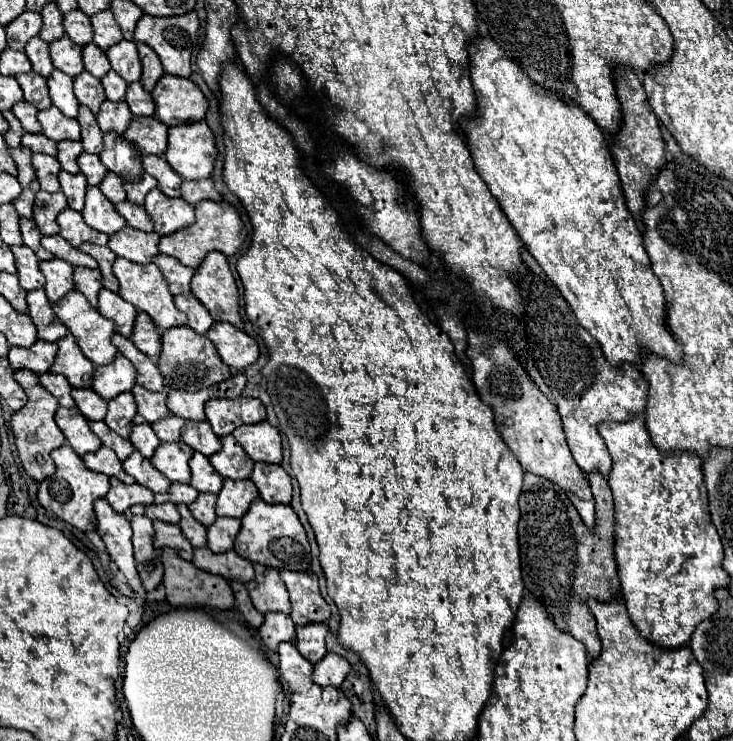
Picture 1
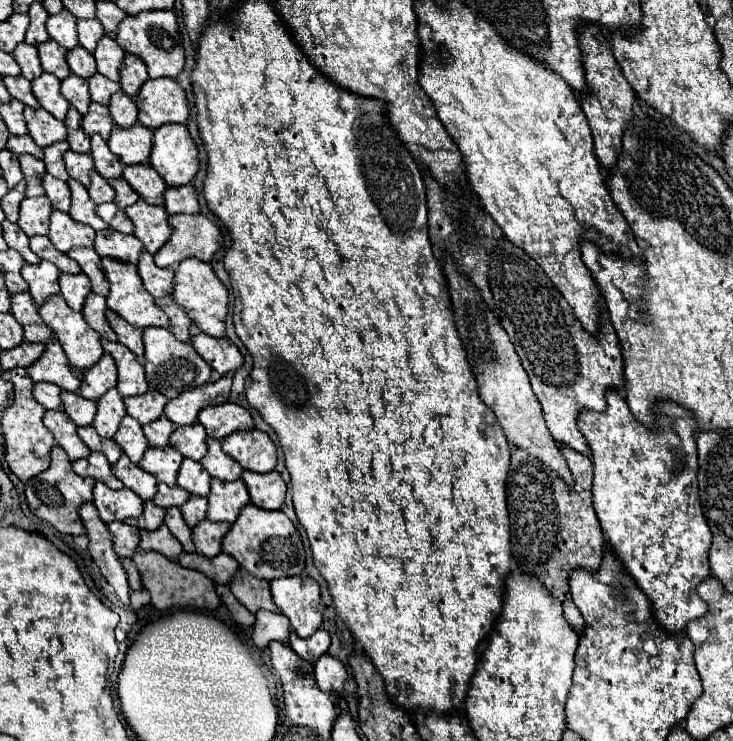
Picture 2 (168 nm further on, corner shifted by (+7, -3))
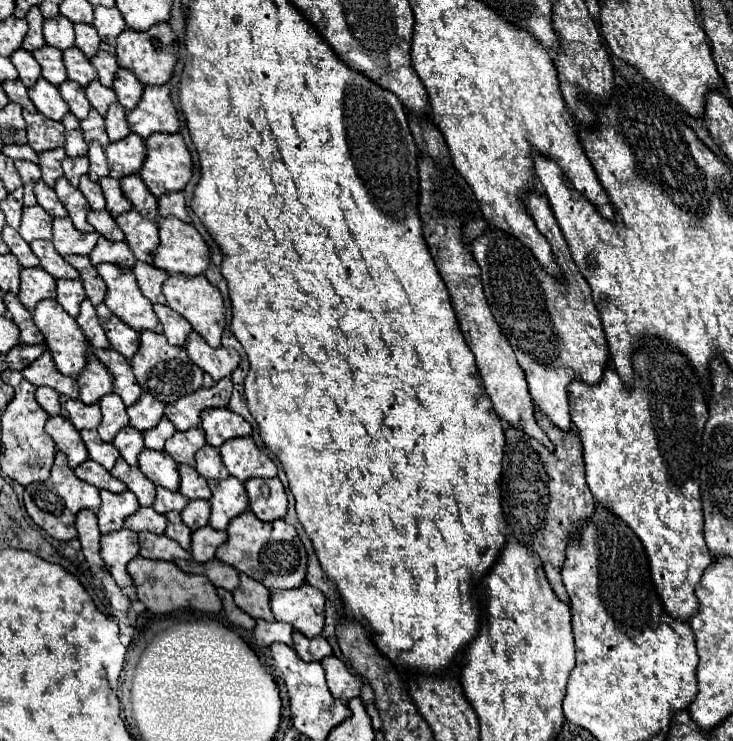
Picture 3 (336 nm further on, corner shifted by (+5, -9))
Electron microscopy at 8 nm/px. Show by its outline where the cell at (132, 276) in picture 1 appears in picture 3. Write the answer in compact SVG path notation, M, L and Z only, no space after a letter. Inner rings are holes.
M98 264L96 270L108 286L104 304L122 322L126 322L136 332L142 332L142 330L152 330L158 334L162 332L160 322L156 320L156 314L152 310L152 302L148 302L142 296L134 280L134 274L130 270L124 270L112 264Z

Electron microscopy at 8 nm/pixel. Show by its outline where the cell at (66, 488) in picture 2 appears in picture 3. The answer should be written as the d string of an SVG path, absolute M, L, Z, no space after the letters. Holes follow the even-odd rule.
M56 452L52 470L50 470L50 478L44 482L34 482L30 486L26 486L24 490L24 506L28 516L40 526L44 528L52 538L56 540L72 540L76 538L76 528L74 528L74 520L76 514L84 508L100 508L100 490L92 488L92 484L80 480L74 470L68 466L66 456L62 452Z

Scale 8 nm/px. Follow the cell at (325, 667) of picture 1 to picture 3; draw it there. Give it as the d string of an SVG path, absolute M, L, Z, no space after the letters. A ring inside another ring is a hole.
M328 656L328 658L320 660L320 664L326 672L326 682L328 682L328 688L330 688L332 696L336 696L344 702L360 696L362 682L348 670L348 666L340 658Z

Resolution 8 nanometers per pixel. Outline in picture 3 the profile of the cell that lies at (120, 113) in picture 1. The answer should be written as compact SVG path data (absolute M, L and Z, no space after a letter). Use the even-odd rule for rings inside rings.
M92 108L88 118L80 122L80 128L82 128L82 134L84 134L84 140L86 142L92 142L92 140L98 140L104 148L110 144L108 140L108 134L104 130L104 118Z

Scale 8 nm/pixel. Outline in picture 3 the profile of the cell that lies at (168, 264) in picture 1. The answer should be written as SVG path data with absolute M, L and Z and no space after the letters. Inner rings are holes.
M138 262L132 268L132 272L136 276L140 292L150 302L162 302L162 304L166 304L166 298L162 294L162 282L168 278L168 274L164 270L156 268L156 266L150 266L150 264L144 264L144 262Z

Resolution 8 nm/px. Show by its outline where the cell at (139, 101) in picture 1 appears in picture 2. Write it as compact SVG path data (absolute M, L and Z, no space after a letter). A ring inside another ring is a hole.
M118 90L112 100L110 100L110 116L118 126L132 126L138 120L138 106L134 104L134 100L124 94L122 90Z

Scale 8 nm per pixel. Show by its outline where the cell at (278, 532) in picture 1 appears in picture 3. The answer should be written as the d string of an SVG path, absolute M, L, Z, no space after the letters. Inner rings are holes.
M252 510L236 516L228 526L228 546L220 546L216 558L238 572L262 582L270 590L292 590L304 584L306 578L306 550L302 540L298 538L294 526L284 520L262 522L254 516Z

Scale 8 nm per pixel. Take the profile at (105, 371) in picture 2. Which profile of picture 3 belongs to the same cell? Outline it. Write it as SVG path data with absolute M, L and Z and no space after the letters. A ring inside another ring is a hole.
M88 348L86 350L86 366L84 370L78 374L76 382L80 388L80 400L84 404L96 404L102 396L112 392L112 378L110 372L106 372L106 368L102 368L100 360L96 360L94 352Z

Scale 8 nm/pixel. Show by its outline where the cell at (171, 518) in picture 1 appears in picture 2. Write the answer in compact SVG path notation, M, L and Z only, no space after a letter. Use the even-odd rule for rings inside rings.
M144 502L144 512L142 512L142 516L140 518L134 518L134 520L130 520L134 526L138 526L138 528L146 528L146 530L156 530L156 528L160 528L162 526L162 522L164 522L164 508L160 508L160 506L156 506L154 502Z

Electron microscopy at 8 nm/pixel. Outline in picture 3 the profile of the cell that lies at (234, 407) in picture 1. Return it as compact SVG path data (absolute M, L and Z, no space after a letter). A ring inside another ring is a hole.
M208 408L202 412L202 428L210 446L222 446L226 440L236 436L250 436L250 424L228 408Z

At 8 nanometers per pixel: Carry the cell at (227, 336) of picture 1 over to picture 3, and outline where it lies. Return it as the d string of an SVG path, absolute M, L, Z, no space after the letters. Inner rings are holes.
M194 330L188 334L188 342L184 344L184 348L190 360L196 362L204 372L208 372L216 382L230 376L240 364L240 354L234 348L212 348Z

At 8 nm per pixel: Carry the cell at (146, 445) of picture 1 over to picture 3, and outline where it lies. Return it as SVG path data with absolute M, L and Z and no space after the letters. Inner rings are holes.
M126 426L122 428L116 438L112 440L112 444L120 450L122 458L130 464L130 466L138 466L138 454L142 452L144 448L144 442L142 442L142 432L132 428L132 426Z

